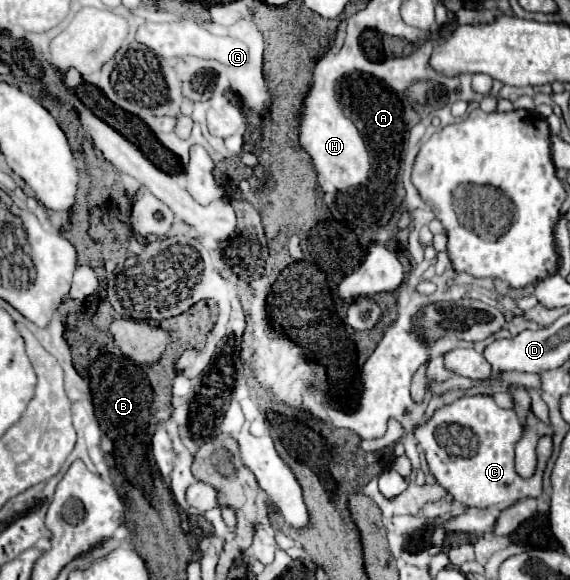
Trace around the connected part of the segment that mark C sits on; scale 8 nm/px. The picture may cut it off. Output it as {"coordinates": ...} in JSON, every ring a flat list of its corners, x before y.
{"coordinates":[[485,394,457,398,455,402,437,410,429,422,421,424,415,430,415,438,425,452,431,474,447,490,447,494,451,494,453,500,461,502,467,508,489,508,495,512,503,512,527,496,539,498,543,492,543,473,553,451,552,438,542,436,539,439,536,448,538,457,536,471,531,478,521,478,515,472,515,444,521,440,521,436,523,436,523,424,519,420,517,412,499,408,495,404,495,400,491,396,485,396]]}

